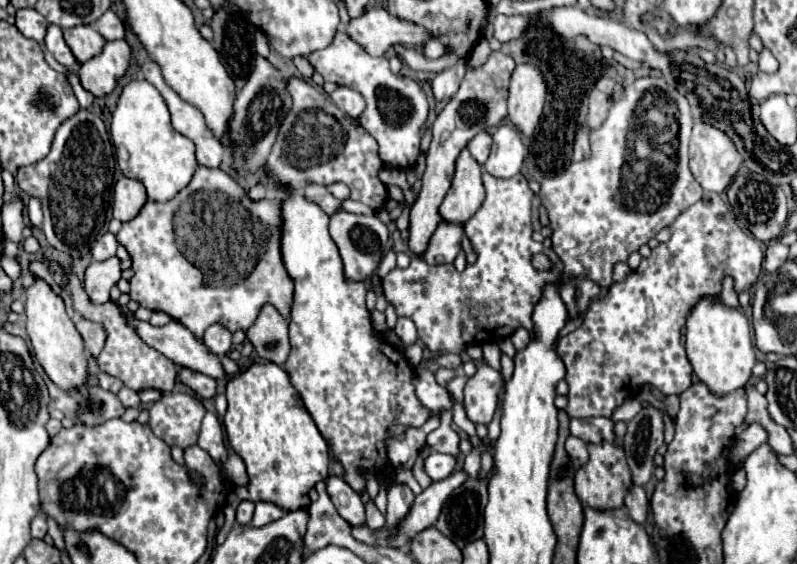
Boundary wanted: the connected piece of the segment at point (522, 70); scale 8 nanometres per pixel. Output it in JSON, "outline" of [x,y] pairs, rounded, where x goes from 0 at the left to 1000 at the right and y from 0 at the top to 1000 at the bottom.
{"outline":[[[665,112],[647,115],[637,161],[637,211],[652,236],[665,243],[678,218],[688,168],[688,147],[680,122]]]}

